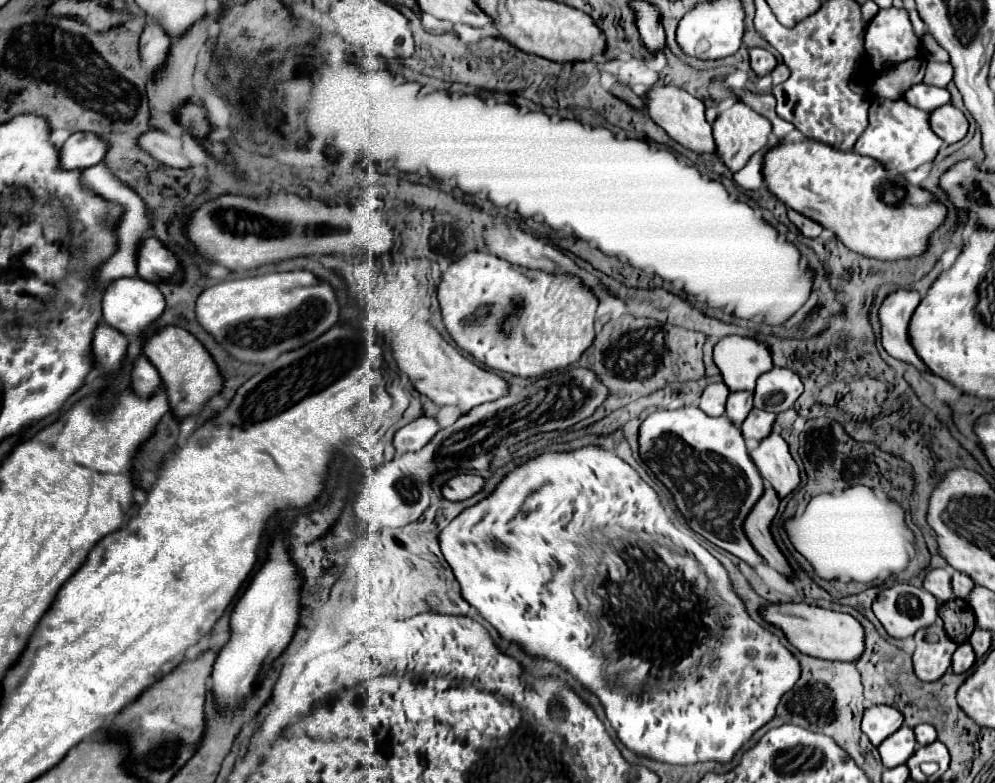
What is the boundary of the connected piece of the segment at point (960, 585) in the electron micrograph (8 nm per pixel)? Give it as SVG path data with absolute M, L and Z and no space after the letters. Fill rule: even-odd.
M955 572L953 576L951 576L951 588L953 588L953 594L955 594L955 598L967 598L969 596L969 592L973 590L973 580L969 580L969 576L967 574L959 574L959 572Z

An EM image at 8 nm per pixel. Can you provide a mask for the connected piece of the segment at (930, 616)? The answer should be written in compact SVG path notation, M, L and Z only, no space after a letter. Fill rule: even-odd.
M901 582L887 590L881 590L873 600L873 614L883 624L889 636L893 638L907 638L913 636L919 628L931 626L937 620L937 600L923 588L915 588L913 584Z

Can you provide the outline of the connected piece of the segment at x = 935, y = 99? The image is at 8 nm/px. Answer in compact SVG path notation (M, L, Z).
M923 82L911 86L905 94L907 102L915 108L921 108L921 110L927 110L927 112L933 112L935 108L939 106L945 106L949 104L951 100L951 94L947 92L947 88L937 88L937 86L927 86Z

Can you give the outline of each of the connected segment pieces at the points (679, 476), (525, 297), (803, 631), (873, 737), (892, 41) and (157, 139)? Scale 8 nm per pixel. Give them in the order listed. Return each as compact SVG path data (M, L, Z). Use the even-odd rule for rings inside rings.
M695 406L653 412L639 426L639 456L651 468L653 476L657 480L661 480L663 486L671 492L677 510L687 520L687 524L693 532L701 534L705 540L727 550L729 554L745 560L749 566L763 562L763 558L759 558L759 554L753 550L747 536L743 534L743 520L745 520L747 512L753 508L753 504L759 500L759 496L763 494L763 480L761 480L753 460L747 454L741 430L735 424L731 424L731 420L727 420L727 416L711 418ZM683 490L685 492L693 490L691 500L687 500L687 494Z
M469 252L449 266L449 270L443 274L437 294L443 312L443 324L455 344L487 368L523 378L541 376L577 362L593 342L593 324L599 300L573 276L551 276L539 270L517 268L515 264L509 264L507 260L487 252Z
M773 602L773 604L765 604L761 608L761 618L783 630L787 640L803 654L807 656L815 656L821 660L841 660L841 662L855 662L863 648L863 626L849 614L843 612L833 612L833 610L823 610L817 606L809 606L809 604L795 604L795 602Z
M871 706L863 714L861 730L867 734L871 744L879 746L885 738L903 726L903 714L891 706Z
M889 8L889 10L879 10L879 14L869 22L867 26L867 36L865 36L865 60L861 62L861 72L863 70L875 70L877 74L889 66L923 58L923 48L921 40L913 32L909 14L905 10Z
M149 130L143 136L139 136L137 146L165 166L171 166L171 168L191 166L191 162L181 154L181 138L171 136L167 132Z

